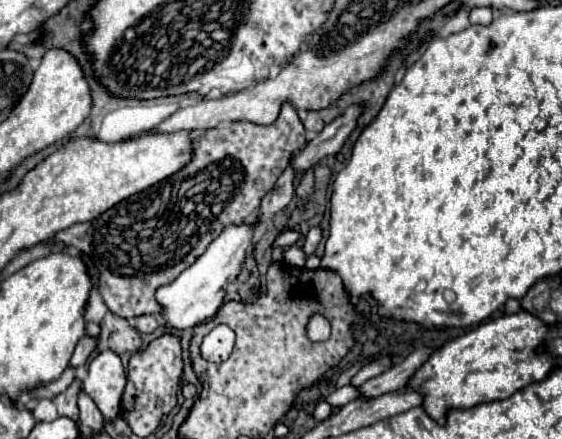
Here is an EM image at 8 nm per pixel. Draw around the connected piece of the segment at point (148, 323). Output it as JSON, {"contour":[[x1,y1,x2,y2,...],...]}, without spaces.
{"contour":[[142,315,142,317,136,317,136,329,140,333,154,333,158,327,156,323,156,317,154,315]]}

